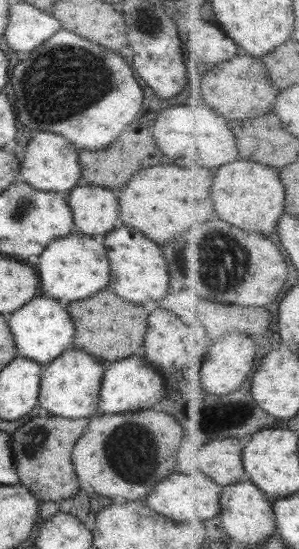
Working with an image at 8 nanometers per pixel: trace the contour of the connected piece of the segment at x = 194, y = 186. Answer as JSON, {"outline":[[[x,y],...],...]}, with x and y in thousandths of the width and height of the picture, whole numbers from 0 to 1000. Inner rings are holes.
{"outline":[[[505,302],[452,313],[418,335],[398,372],[398,401],[418,412],[458,415],[518,444],[572,437],[572,423],[612,423],[619,412],[679,408],[712,397],[719,379],[706,364],[712,313],[699,306],[592,306],[592,302]]]}

